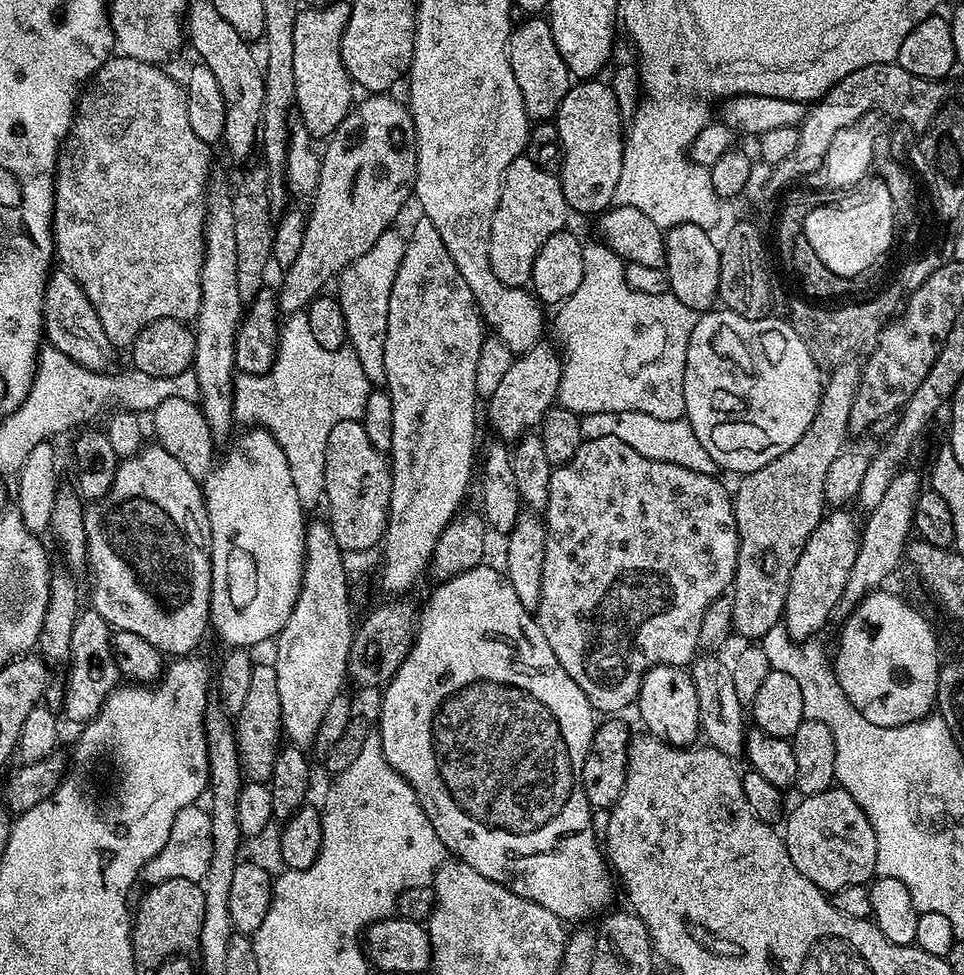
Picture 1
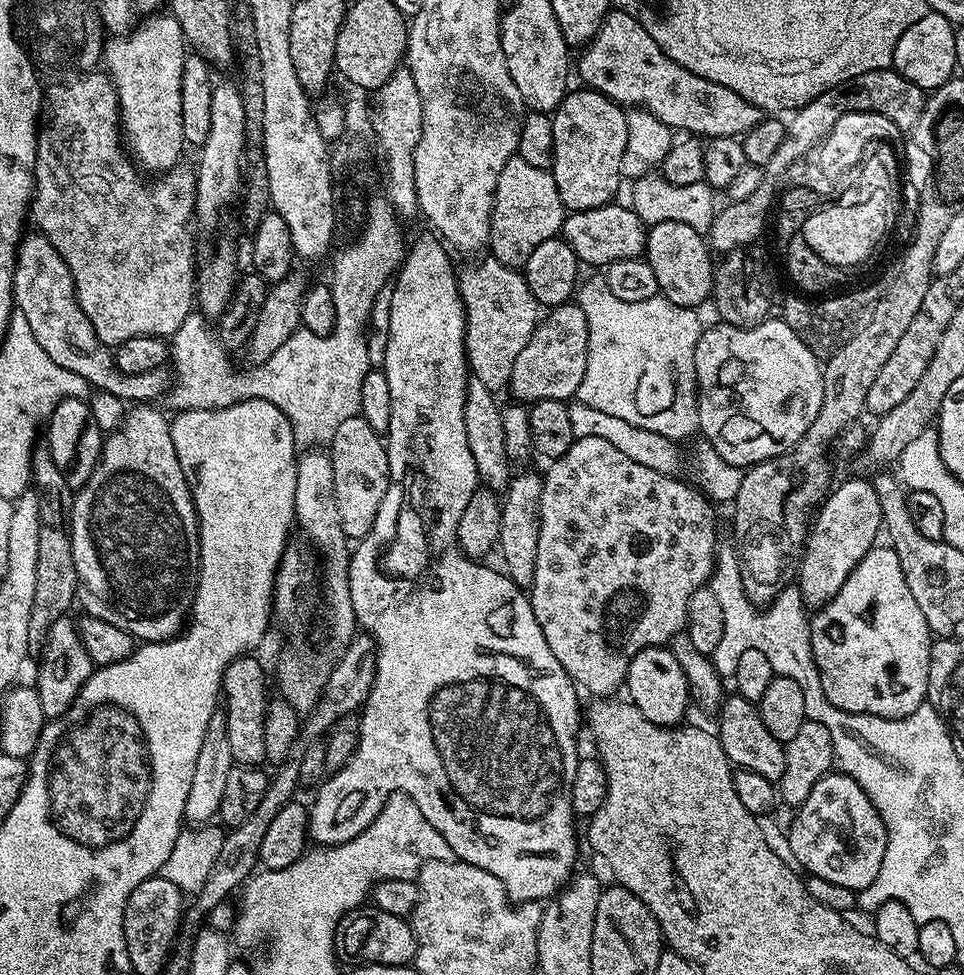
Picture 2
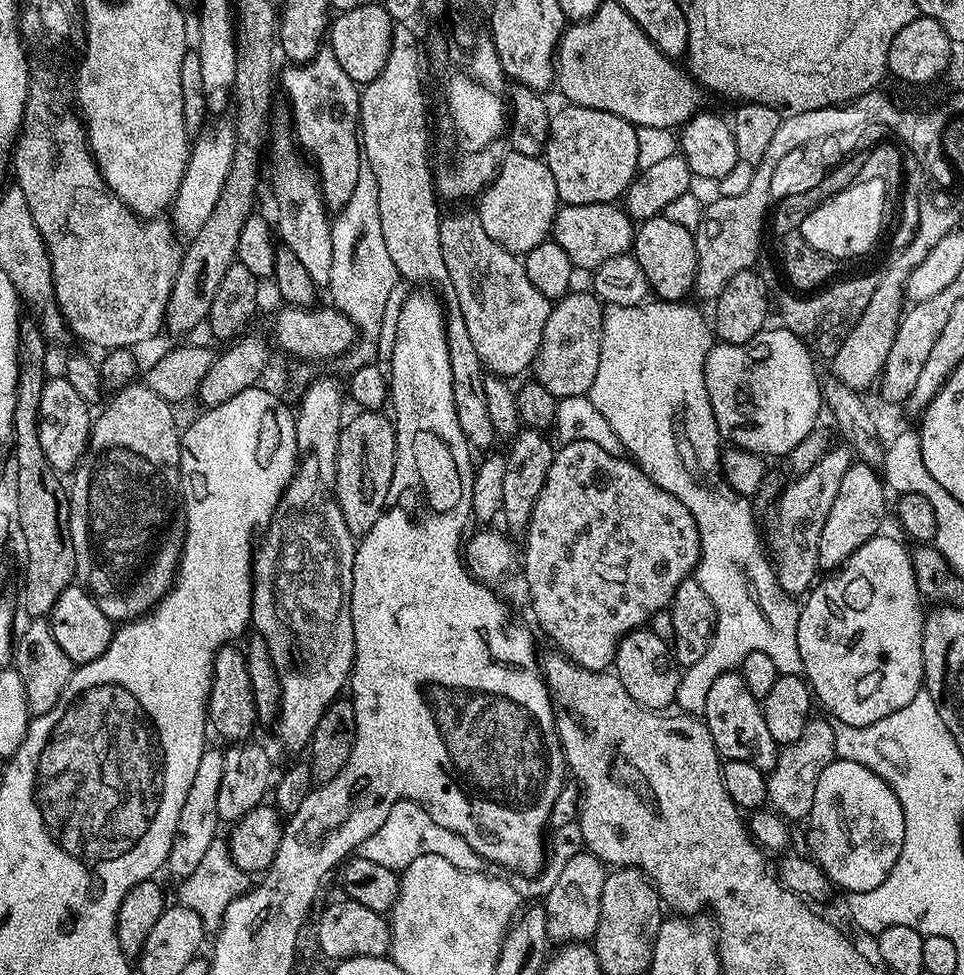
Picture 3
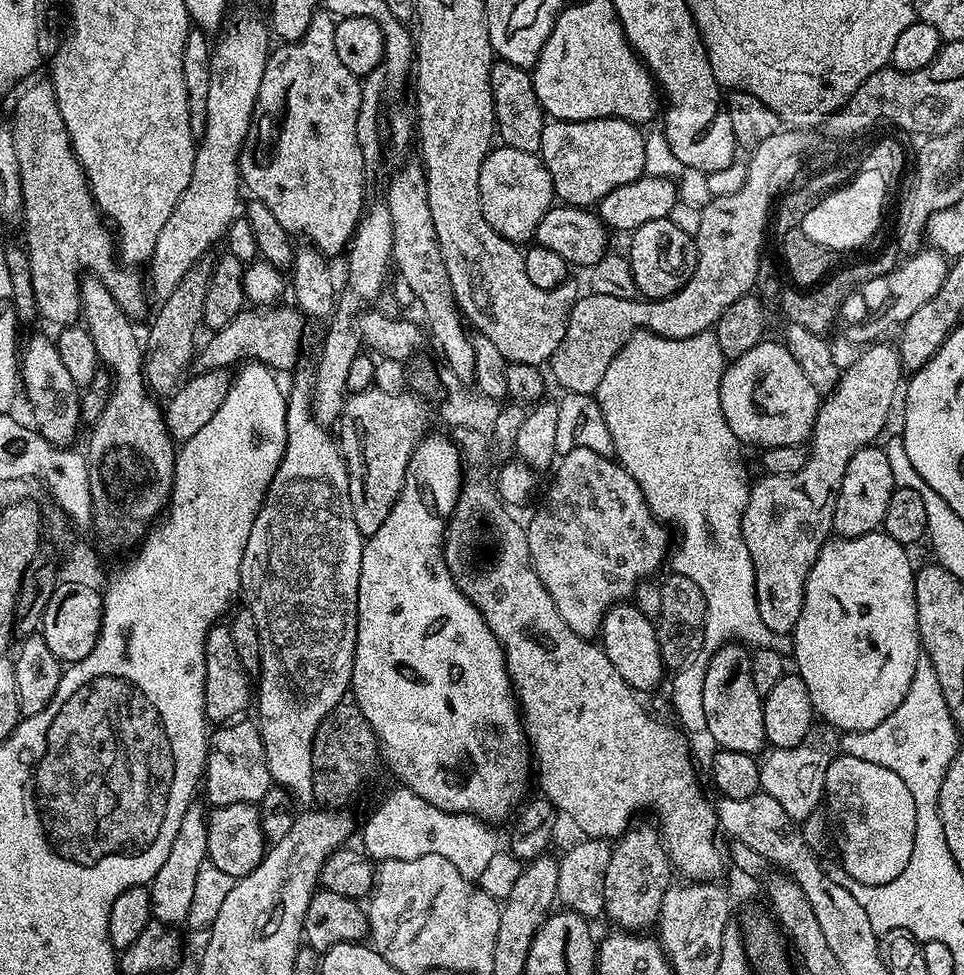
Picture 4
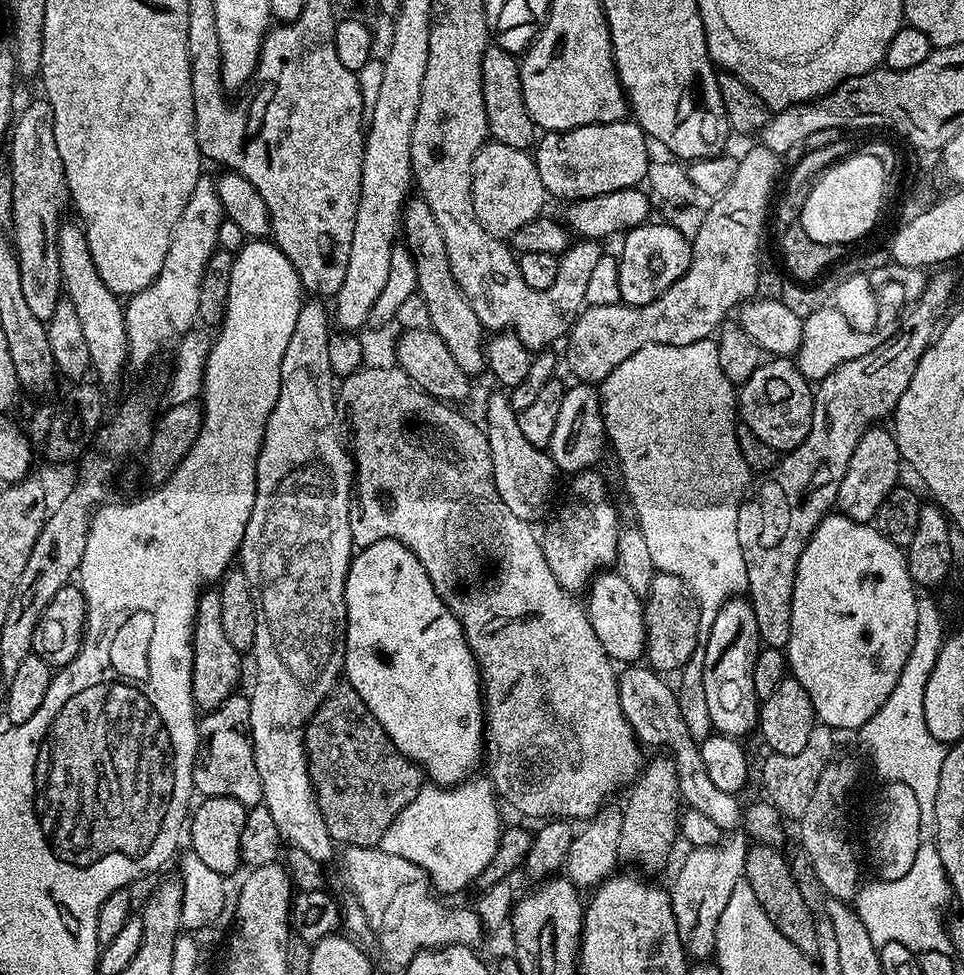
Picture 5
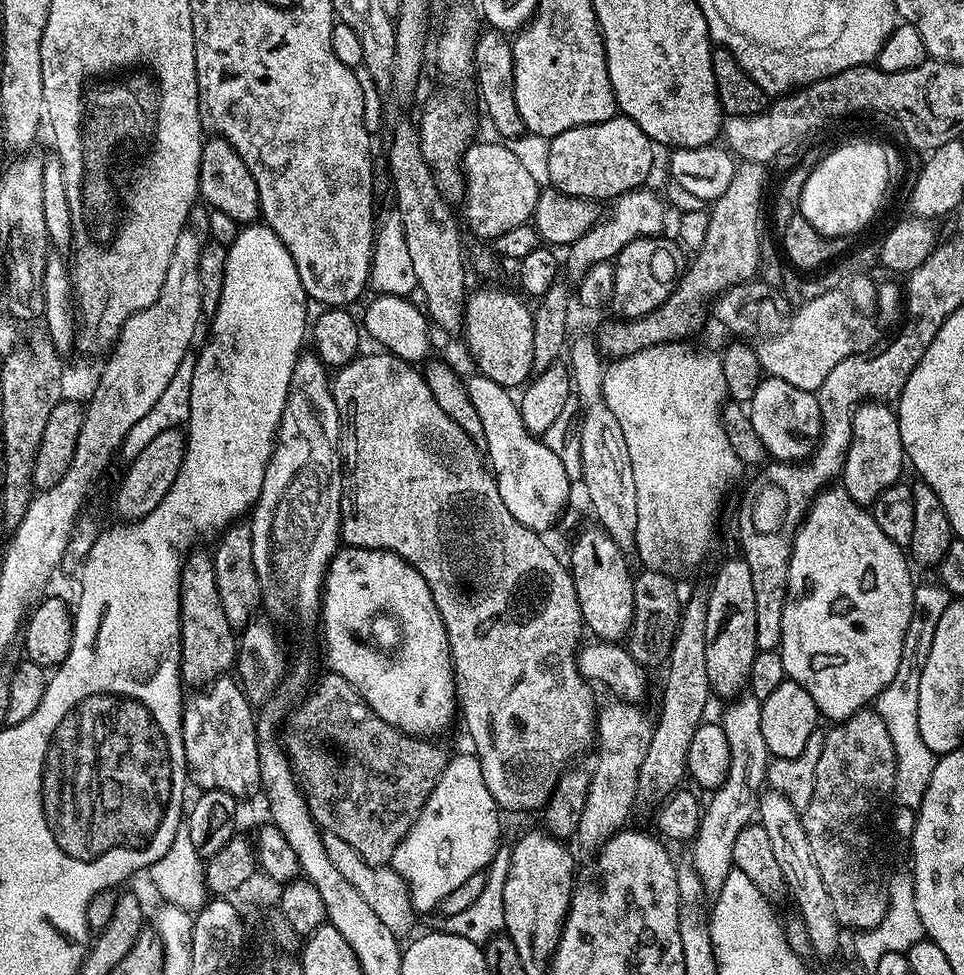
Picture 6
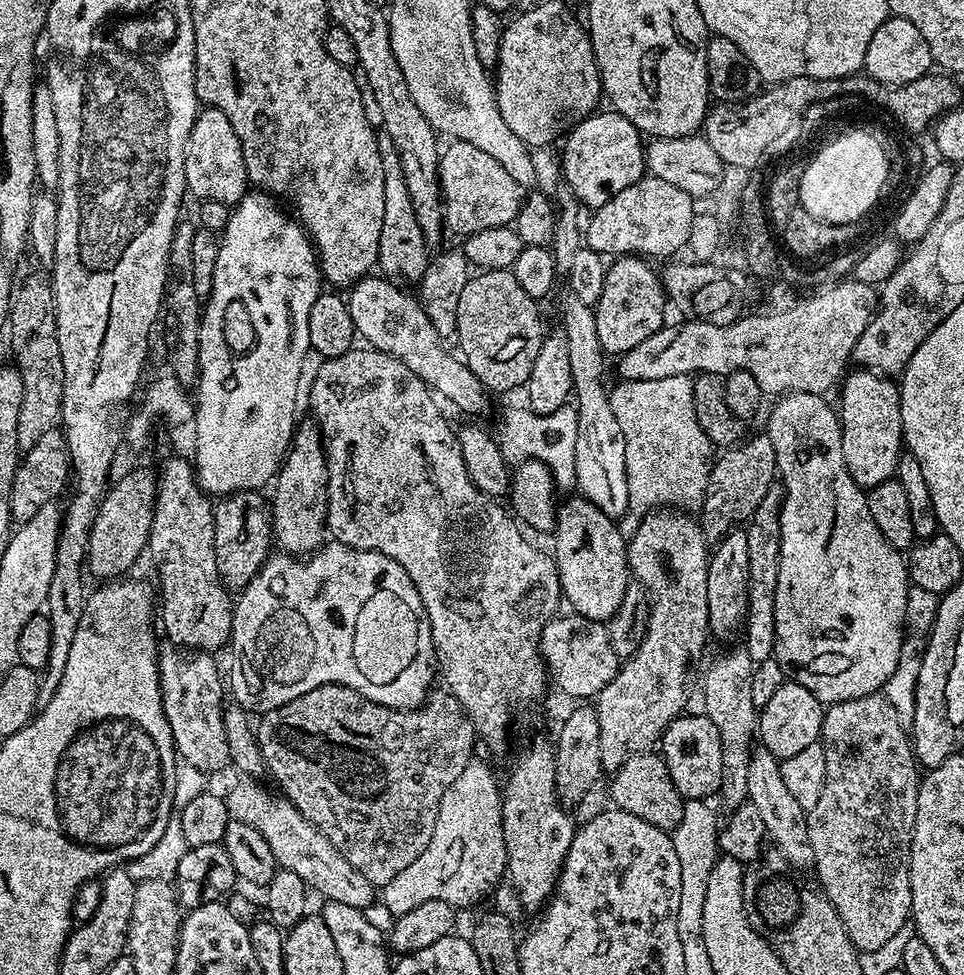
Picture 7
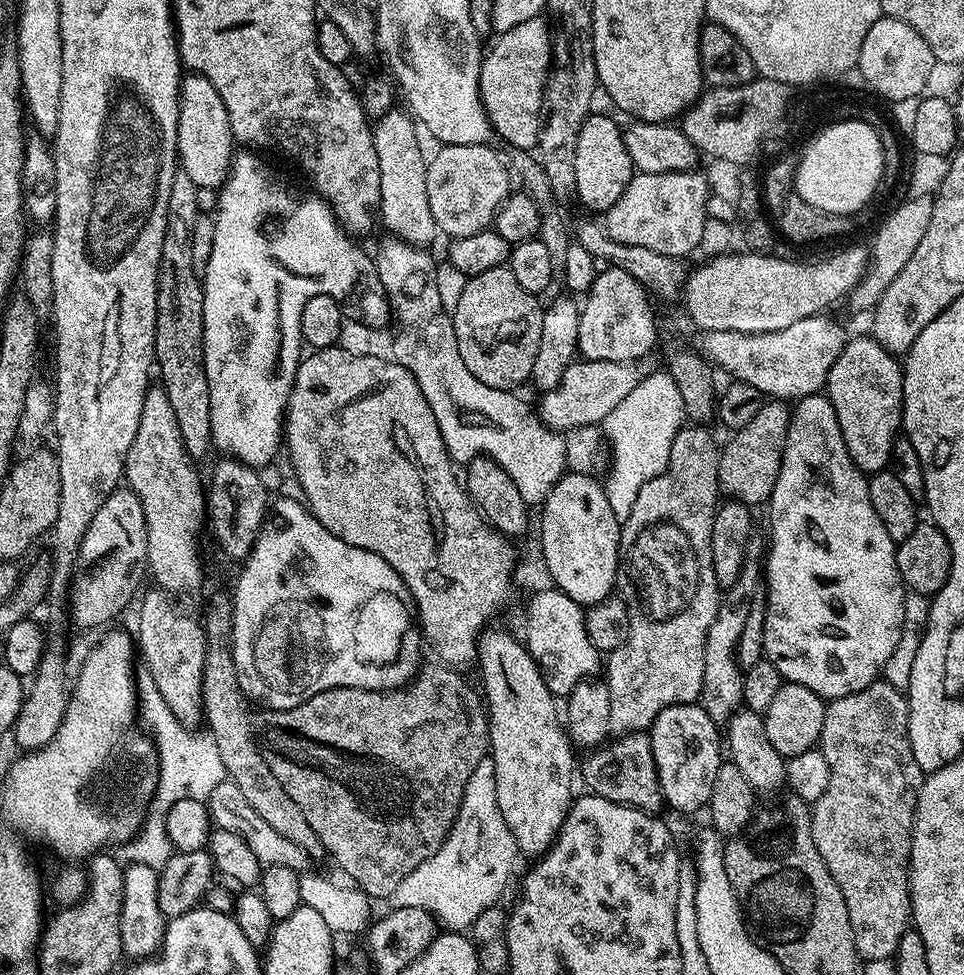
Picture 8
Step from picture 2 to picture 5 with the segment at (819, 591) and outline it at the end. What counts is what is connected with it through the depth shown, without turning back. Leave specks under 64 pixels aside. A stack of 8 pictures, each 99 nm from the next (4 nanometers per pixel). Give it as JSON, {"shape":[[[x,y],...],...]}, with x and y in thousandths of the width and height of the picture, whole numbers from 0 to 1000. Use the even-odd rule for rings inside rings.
{"shape":[[[917,437],[900,439],[890,449],[890,457],[886,457],[886,466],[882,466],[882,478],[878,478],[878,486],[873,490],[873,498],[869,498],[866,520],[870,528],[880,529],[892,537],[908,534],[911,519],[919,515],[919,507],[930,499],[936,481],[936,469],[929,456],[928,446]]]}

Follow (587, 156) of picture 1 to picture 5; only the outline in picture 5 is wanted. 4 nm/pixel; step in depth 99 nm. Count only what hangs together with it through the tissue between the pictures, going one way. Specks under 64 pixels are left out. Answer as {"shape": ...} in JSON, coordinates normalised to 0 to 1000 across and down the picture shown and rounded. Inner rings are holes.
{"shape":[[[648,121],[632,127],[613,127],[600,129],[586,135],[570,135],[559,141],[554,152],[554,163],[558,183],[562,183],[562,191],[570,202],[578,201],[584,207],[616,203],[620,199],[633,199],[633,195],[659,193],[669,188],[674,160],[672,160],[673,141],[669,139],[664,128]]]}

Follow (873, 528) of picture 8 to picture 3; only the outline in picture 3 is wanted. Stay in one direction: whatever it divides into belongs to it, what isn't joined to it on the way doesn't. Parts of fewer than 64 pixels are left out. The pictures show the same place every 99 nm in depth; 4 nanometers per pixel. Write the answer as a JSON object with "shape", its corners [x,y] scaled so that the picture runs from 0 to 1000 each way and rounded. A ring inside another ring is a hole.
{"shape":[[[794,335],[773,353],[740,352],[730,376],[748,448],[794,470],[824,462],[848,438],[851,418],[853,423],[852,387],[846,386],[843,362],[816,336],[801,335]],[[910,548],[907,552],[902,552],[890,564],[886,564],[886,568],[880,575],[871,579],[866,589],[859,589],[855,596],[852,594],[837,608],[836,614],[829,621],[830,633],[828,634],[828,671],[832,671],[833,694],[838,699],[839,706],[842,707],[843,715],[856,726],[858,733],[863,738],[872,738],[878,741],[878,745],[902,745],[907,741],[911,741],[915,736],[919,736],[923,732],[927,732],[927,728],[936,728],[936,724],[940,724],[940,720],[944,720],[944,716],[948,716],[948,712],[952,712],[956,708],[959,701],[959,676],[956,675],[956,650],[959,649],[959,634],[961,631],[960,621],[956,618],[956,612],[952,605],[952,597],[948,593],[948,581],[946,579],[946,566],[938,563],[932,555],[925,550],[917,550],[918,548]]]}

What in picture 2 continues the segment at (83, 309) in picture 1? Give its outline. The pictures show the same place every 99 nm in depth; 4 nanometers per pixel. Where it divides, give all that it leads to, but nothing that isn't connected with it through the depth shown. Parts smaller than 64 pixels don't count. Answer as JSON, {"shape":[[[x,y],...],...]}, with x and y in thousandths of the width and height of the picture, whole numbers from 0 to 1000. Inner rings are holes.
{"shape":[[[30,237],[17,252],[12,306],[16,319],[27,322],[27,330],[31,334],[32,341],[35,342],[39,355],[44,355],[44,359],[48,359],[48,363],[52,363],[52,367],[56,367],[56,371],[60,371],[60,375],[65,375],[66,378],[81,384],[81,388],[85,388],[96,399],[118,404],[119,407],[130,412],[147,414],[160,412],[162,411],[160,409],[164,407],[167,409],[177,397],[178,384],[173,376],[161,377],[141,385],[127,384],[127,379],[122,379],[117,358],[108,353],[102,347],[102,343],[98,343],[98,334],[93,330],[93,326],[89,326],[89,322],[81,310],[73,273],[68,273],[68,269],[64,269],[64,261],[60,261],[60,256],[56,256],[56,252],[52,252],[52,248],[41,241],[40,237]]]}

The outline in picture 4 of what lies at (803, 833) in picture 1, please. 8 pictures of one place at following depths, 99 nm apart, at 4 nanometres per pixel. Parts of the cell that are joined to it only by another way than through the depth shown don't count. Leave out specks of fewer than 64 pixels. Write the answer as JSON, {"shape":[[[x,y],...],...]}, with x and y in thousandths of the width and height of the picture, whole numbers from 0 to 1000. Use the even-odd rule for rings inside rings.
{"shape":[[[868,773],[857,790],[853,825],[857,830],[865,870],[871,873],[871,886],[881,904],[915,909],[919,905],[927,905],[927,901],[940,892],[940,884],[944,884],[944,872],[948,872],[948,817],[944,815],[940,802],[936,802],[927,790],[911,786],[911,782],[897,782],[894,777]]]}

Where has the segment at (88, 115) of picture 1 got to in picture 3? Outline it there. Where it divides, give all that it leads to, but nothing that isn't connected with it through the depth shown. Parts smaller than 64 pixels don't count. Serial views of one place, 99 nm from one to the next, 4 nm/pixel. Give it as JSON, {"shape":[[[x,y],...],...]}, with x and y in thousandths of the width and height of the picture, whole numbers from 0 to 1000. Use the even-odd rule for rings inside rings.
{"shape":[[[34,65],[29,72],[29,99],[25,110],[25,123],[21,127],[21,138],[17,142],[15,149],[15,176],[17,181],[15,188],[21,192],[23,199],[27,199],[27,208],[31,211],[31,219],[35,219],[35,232],[44,240],[44,244],[50,253],[52,269],[54,270],[54,284],[56,285],[56,302],[62,315],[62,320],[66,323],[66,328],[71,331],[72,342],[76,346],[88,349],[91,353],[96,353],[103,359],[114,357],[135,357],[140,358],[141,353],[149,353],[152,349],[161,347],[171,335],[171,324],[173,322],[173,310],[176,309],[177,297],[180,296],[180,289],[185,283],[186,271],[189,262],[188,251],[183,251],[185,242],[176,233],[175,227],[170,224],[149,225],[135,216],[122,202],[112,194],[112,188],[104,177],[104,171],[100,169],[100,164],[95,160],[95,152],[91,149],[91,135],[87,131],[87,125],[77,114],[76,108],[66,99],[66,90],[63,79],[56,76],[56,72],[51,72],[48,68]]]}

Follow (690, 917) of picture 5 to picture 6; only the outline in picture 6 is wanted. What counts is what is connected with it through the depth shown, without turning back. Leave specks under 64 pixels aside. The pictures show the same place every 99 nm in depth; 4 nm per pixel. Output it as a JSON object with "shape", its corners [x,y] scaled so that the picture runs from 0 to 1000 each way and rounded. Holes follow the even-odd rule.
{"shape":[[[769,712],[756,721],[759,723],[749,735],[753,762],[757,764],[757,790],[749,806],[738,813],[739,822],[729,826],[716,878],[716,884],[722,890],[724,901],[728,901],[728,909],[734,917],[746,915],[749,905],[753,905],[759,894],[758,873],[761,864],[767,853],[785,840],[790,809],[797,799],[799,776],[795,757],[790,757],[788,719],[778,712]]]}

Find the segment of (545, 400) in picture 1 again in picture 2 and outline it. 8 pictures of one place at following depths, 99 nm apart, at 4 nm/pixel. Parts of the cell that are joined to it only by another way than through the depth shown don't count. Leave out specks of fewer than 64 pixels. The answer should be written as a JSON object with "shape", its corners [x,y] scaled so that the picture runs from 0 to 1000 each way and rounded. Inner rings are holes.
{"shape":[[[590,310],[580,312],[578,316],[567,321],[568,325],[557,331],[554,343],[550,343],[550,351],[538,361],[533,370],[533,379],[529,379],[527,398],[531,402],[530,409],[543,412],[549,416],[557,410],[583,410],[592,411],[598,405],[600,396],[604,396],[604,384],[608,384],[608,363],[612,351],[612,338],[608,334],[608,322],[604,322],[601,311]]]}

